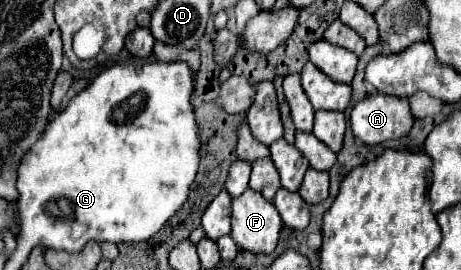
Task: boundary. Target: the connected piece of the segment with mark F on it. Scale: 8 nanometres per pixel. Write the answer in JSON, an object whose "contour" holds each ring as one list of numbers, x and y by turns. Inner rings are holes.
{"contour":[[251,188,239,198,233,198,231,224,231,238,237,246,255,254,273,252,283,228,283,220,273,202,267,202]]}

